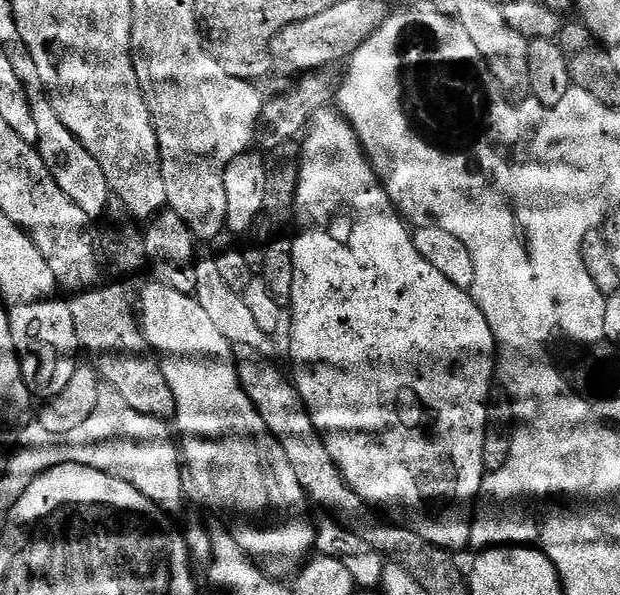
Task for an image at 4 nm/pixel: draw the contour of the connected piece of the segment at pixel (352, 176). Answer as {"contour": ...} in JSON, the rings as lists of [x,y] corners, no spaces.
{"contour":[[[326,108],[316,112],[305,130],[305,137],[301,142],[295,213],[297,226],[299,222],[299,235],[294,235],[293,238],[293,296],[289,307],[290,373],[293,375],[295,391],[301,396],[307,414],[323,438],[325,448],[329,448],[329,456],[333,456],[341,476],[349,484],[349,488],[353,488],[353,492],[361,496],[361,500],[380,511],[392,510],[396,514],[394,517],[405,524],[408,530],[417,532],[417,536],[429,540],[429,544],[439,546],[445,552],[466,551],[471,544],[473,507],[485,477],[483,449],[487,431],[487,400],[493,389],[491,377],[494,379],[497,374],[495,337],[481,308],[468,291],[457,288],[453,280],[445,280],[445,276],[441,276],[441,272],[437,272],[437,268],[433,268],[433,264],[428,264],[421,257],[421,252],[417,252],[408,223],[400,217],[391,203],[391,197],[385,192],[383,182],[376,176],[369,155],[359,143],[357,132],[338,109]]]}

